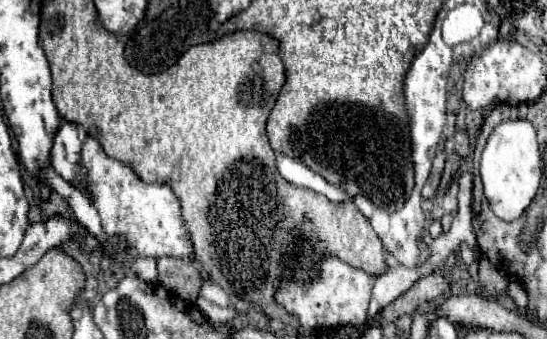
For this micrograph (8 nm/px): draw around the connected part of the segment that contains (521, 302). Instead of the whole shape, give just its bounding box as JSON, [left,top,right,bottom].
[508,283,526,309]

